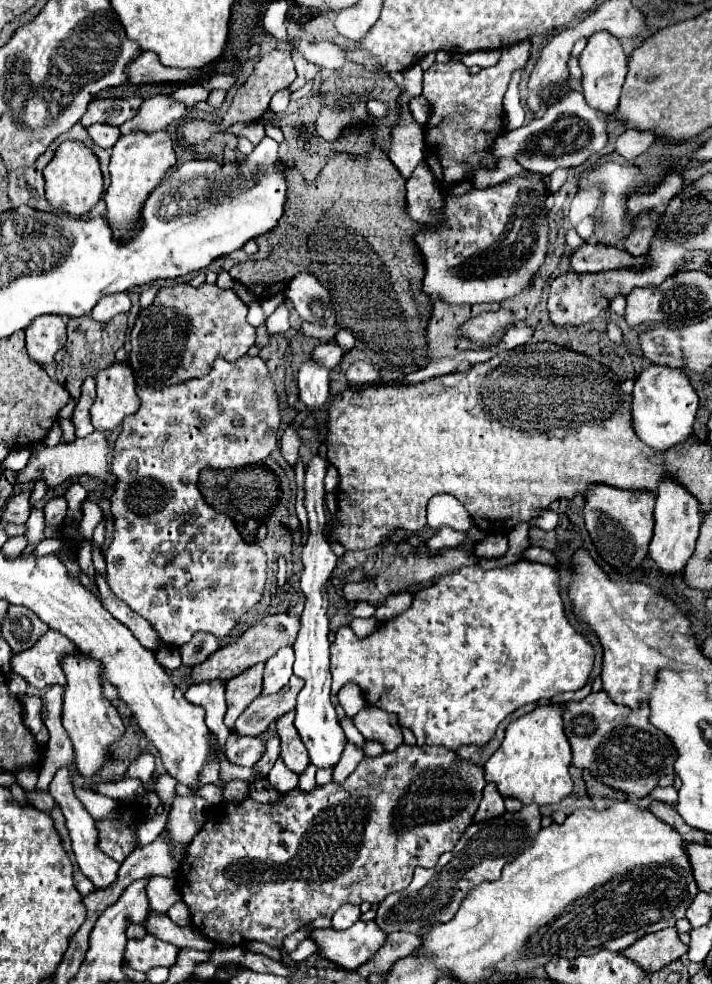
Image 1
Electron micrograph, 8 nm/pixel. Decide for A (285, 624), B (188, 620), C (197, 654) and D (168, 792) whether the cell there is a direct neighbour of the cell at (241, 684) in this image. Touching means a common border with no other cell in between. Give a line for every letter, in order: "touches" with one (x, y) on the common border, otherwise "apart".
A: touches (244, 671)
B: apart
C: apart
D: apart

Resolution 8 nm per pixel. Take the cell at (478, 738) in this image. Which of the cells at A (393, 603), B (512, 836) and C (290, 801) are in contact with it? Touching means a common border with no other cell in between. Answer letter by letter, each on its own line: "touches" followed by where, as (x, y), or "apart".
A: touches (402, 611)
B: apart
C: touches (436, 745)

